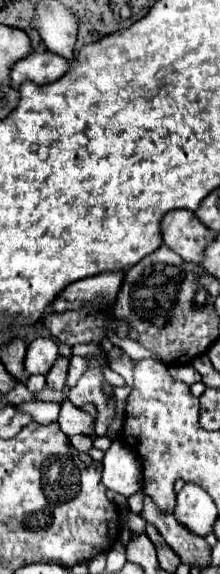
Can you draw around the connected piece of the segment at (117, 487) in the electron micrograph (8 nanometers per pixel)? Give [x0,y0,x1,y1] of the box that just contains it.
[103,441,141,497]

